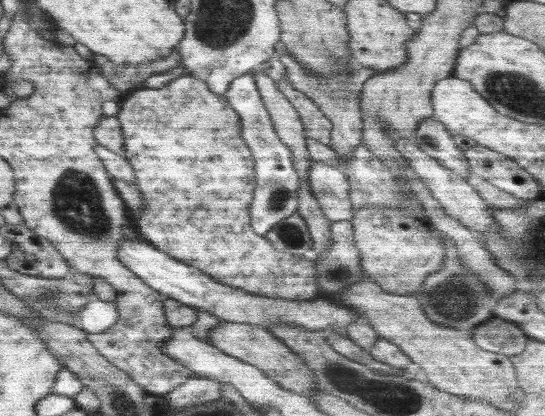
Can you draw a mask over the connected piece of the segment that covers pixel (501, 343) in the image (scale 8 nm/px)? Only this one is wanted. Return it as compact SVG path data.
M491 318L471 332L479 348L488 352L504 353L507 357L521 354L529 337L515 325L501 318Z

